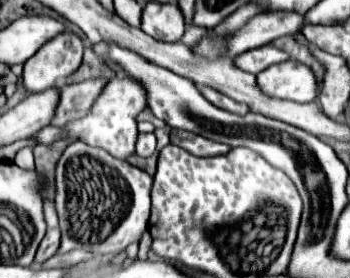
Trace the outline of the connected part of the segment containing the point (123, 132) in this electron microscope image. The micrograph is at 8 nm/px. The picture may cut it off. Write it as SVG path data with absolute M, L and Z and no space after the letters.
M113 78L105 84L103 92L99 94L99 98L93 102L91 110L83 118L71 120L61 128L63 138L83 140L89 146L99 146L99 148L107 146L107 152L111 152L111 156L119 160L127 160L131 154L135 154L135 142L139 134L135 118L143 108L145 108L145 94L141 94L141 86L131 82L131 78L121 78L121 80Z

